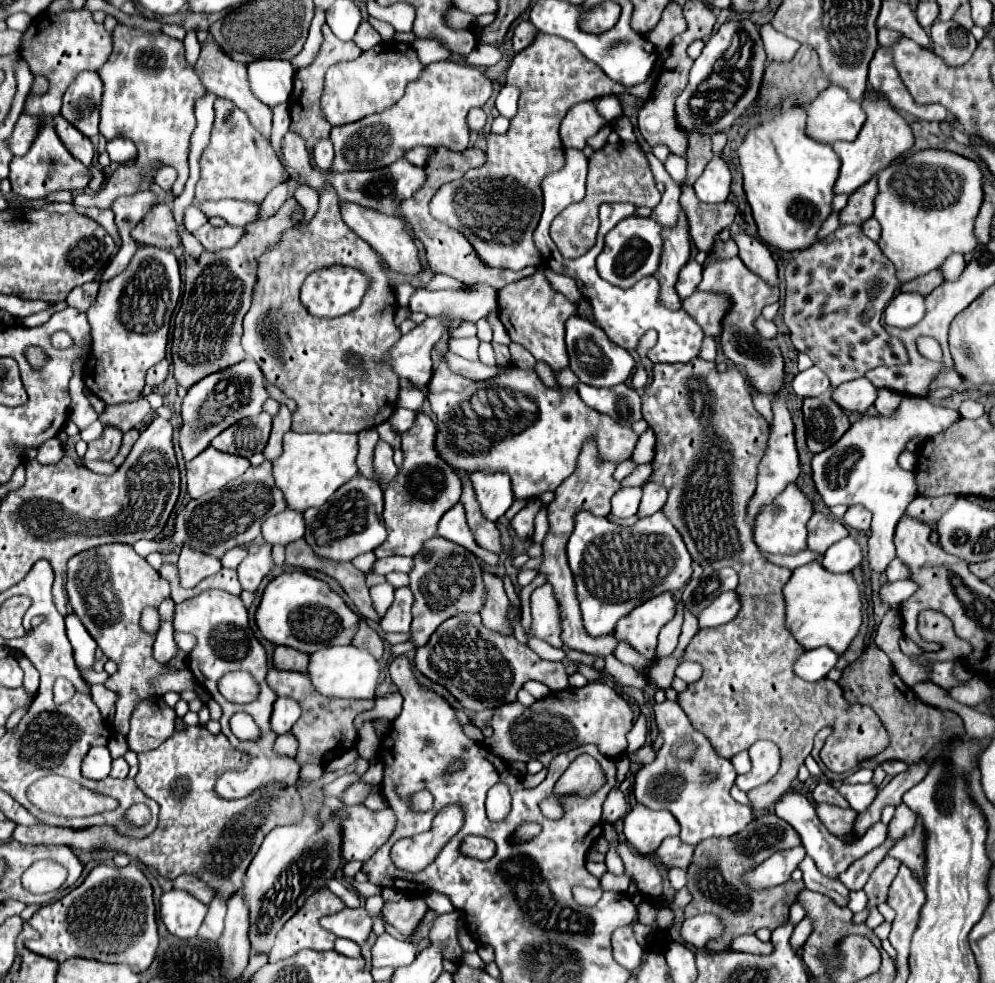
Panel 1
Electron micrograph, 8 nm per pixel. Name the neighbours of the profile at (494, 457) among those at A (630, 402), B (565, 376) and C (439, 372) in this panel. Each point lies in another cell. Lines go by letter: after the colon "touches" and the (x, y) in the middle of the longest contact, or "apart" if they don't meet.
A: touches (599, 411)
B: touches (566, 386)
C: touches (457, 391)

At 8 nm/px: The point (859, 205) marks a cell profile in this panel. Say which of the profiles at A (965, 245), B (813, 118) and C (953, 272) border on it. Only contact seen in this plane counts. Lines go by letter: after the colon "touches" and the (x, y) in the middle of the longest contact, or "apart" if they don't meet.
A: touches (876, 195)
B: apart
C: apart

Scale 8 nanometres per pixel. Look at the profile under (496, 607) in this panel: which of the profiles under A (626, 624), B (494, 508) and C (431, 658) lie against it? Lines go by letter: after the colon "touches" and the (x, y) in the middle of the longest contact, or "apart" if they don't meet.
A: apart
B: apart
C: touches (490, 628)

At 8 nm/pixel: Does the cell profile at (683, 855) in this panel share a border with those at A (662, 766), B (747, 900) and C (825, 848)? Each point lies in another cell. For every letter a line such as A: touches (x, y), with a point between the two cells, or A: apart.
A: touches (686, 843)
B: touches (691, 858)
C: apart

